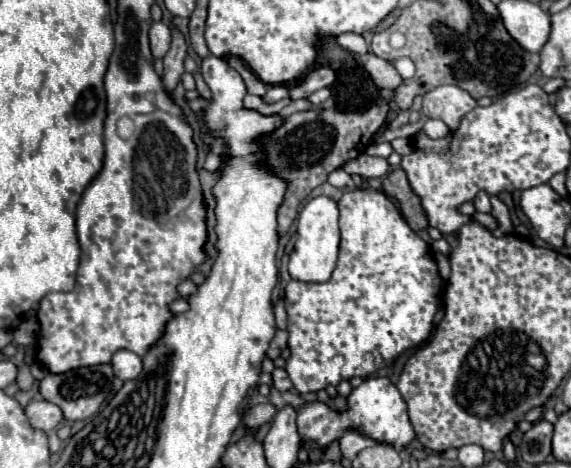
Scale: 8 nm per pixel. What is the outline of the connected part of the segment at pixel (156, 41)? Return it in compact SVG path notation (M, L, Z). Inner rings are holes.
M162 21L152 23L152 27L150 27L150 47L152 47L152 55L156 59L166 55L166 51L170 49L170 29L168 29L166 23L162 23Z

